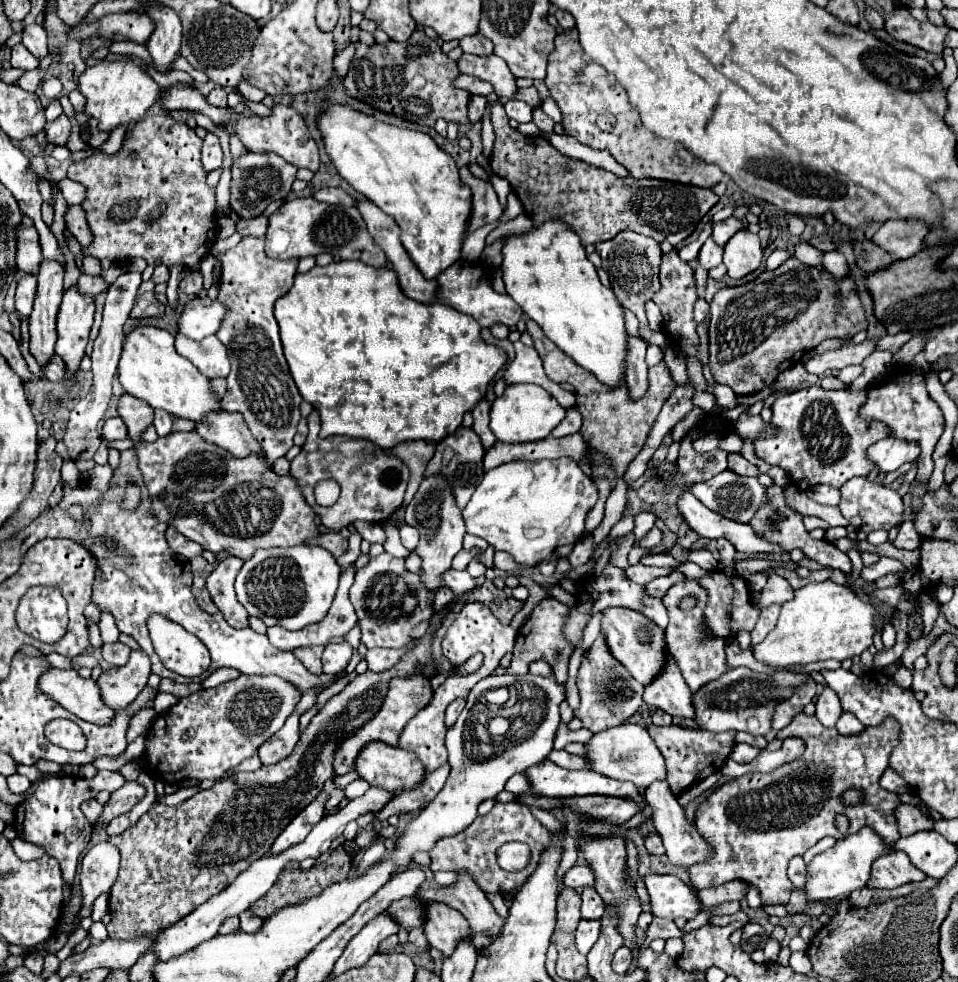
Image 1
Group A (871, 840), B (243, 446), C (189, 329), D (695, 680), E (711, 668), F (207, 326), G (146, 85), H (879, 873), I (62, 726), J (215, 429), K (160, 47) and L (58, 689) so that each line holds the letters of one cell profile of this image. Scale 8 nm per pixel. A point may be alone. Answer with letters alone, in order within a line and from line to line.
A
B J
C F
D E
G
H
I
K
L

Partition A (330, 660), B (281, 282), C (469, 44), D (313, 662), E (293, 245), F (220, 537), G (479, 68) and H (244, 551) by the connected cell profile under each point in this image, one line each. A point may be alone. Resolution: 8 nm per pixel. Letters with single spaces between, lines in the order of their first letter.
A
B
C
D
E
F H
G

